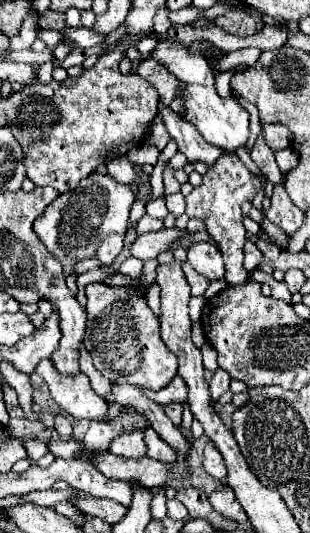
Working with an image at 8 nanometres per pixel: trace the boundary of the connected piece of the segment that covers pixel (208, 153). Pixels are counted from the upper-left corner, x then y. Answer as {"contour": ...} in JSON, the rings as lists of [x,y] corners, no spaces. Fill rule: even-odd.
{"contour":[[[160,104],[160,114],[172,140],[178,144],[178,152],[182,152],[190,164],[204,162],[208,168],[212,168],[220,156],[228,154],[224,148],[204,142],[204,138],[196,132],[196,128],[192,128],[192,124],[184,124],[184,120],[180,120],[180,114],[172,112],[170,108],[164,108]]]}

